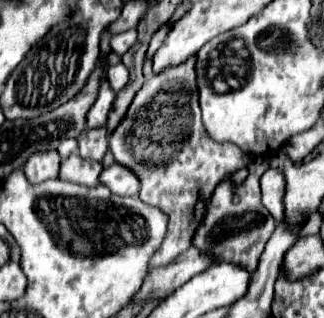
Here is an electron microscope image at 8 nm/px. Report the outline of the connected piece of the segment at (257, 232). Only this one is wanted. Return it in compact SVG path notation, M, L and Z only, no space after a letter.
M255 157L249 161L249 175L243 183L235 181L221 181L207 205L207 223L199 225L193 245L199 251L213 253L217 261L229 261L235 265L245 267L247 271L255 271L255 265L259 265L259 257L265 249L265 243L269 241L271 233L275 231L275 219L261 203L261 189L259 179L269 169L269 159Z

